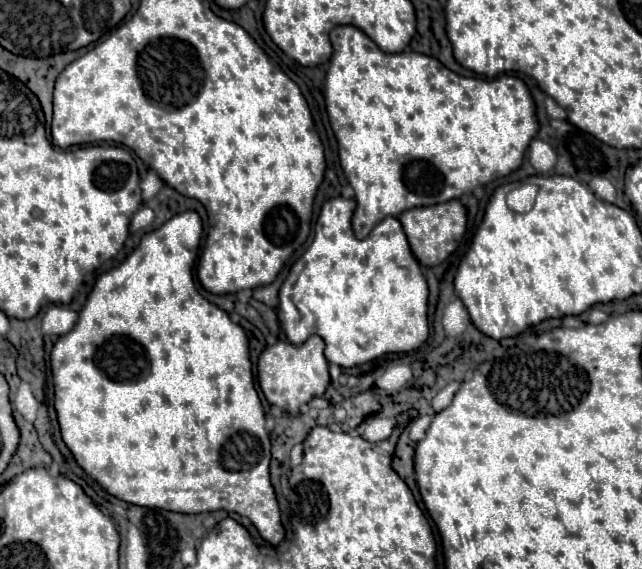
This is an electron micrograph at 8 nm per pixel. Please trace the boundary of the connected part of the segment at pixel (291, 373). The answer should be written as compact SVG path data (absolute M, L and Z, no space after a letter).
M312 334L304 344L290 344L288 340L278 340L268 346L258 360L258 382L272 406L280 406L290 414L298 414L298 408L312 400L314 396L322 396L328 382L328 360L324 356L324 340Z

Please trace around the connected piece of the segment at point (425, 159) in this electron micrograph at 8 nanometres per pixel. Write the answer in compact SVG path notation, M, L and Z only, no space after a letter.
M336 26L330 32L330 42L334 54L326 74L324 96L328 118L338 140L340 164L358 202L356 220L360 220L360 224L352 224L358 238L366 238L376 222L386 216L398 216L416 206L432 206L460 198L520 168L524 152L538 132L534 98L522 78L504 74L488 82L484 78L458 76L440 60L420 52L382 52L370 36L356 26Z

